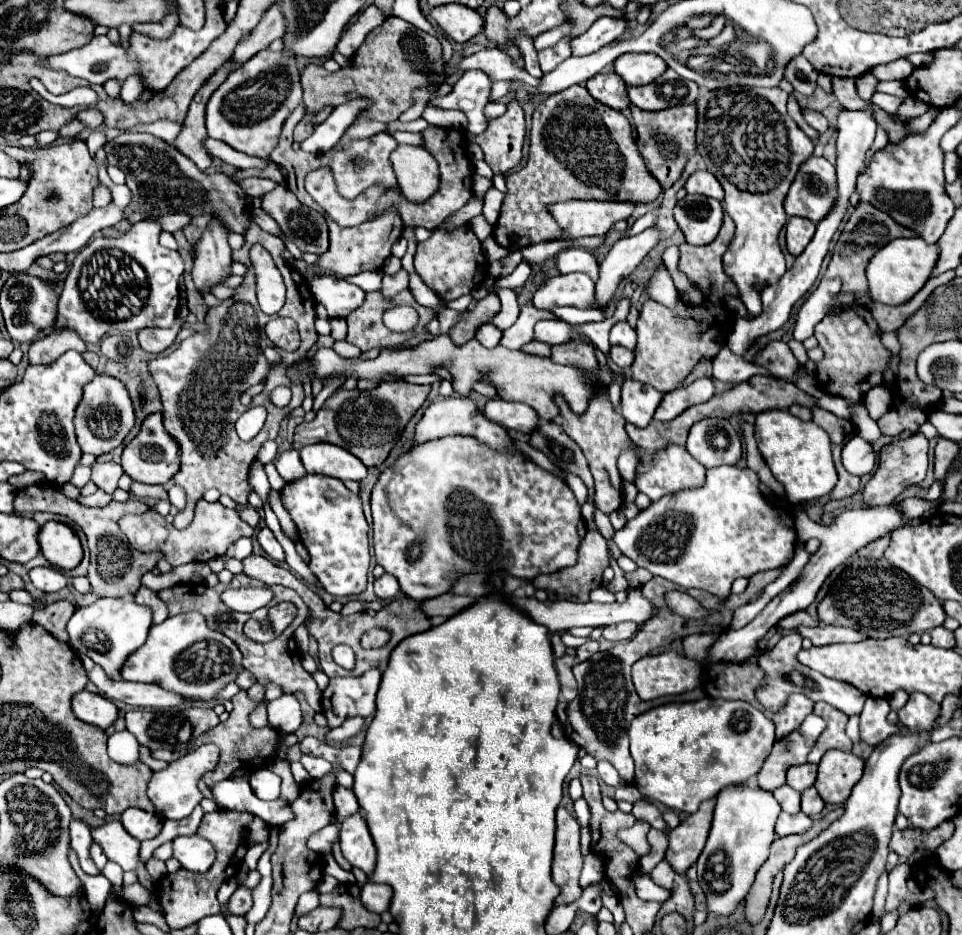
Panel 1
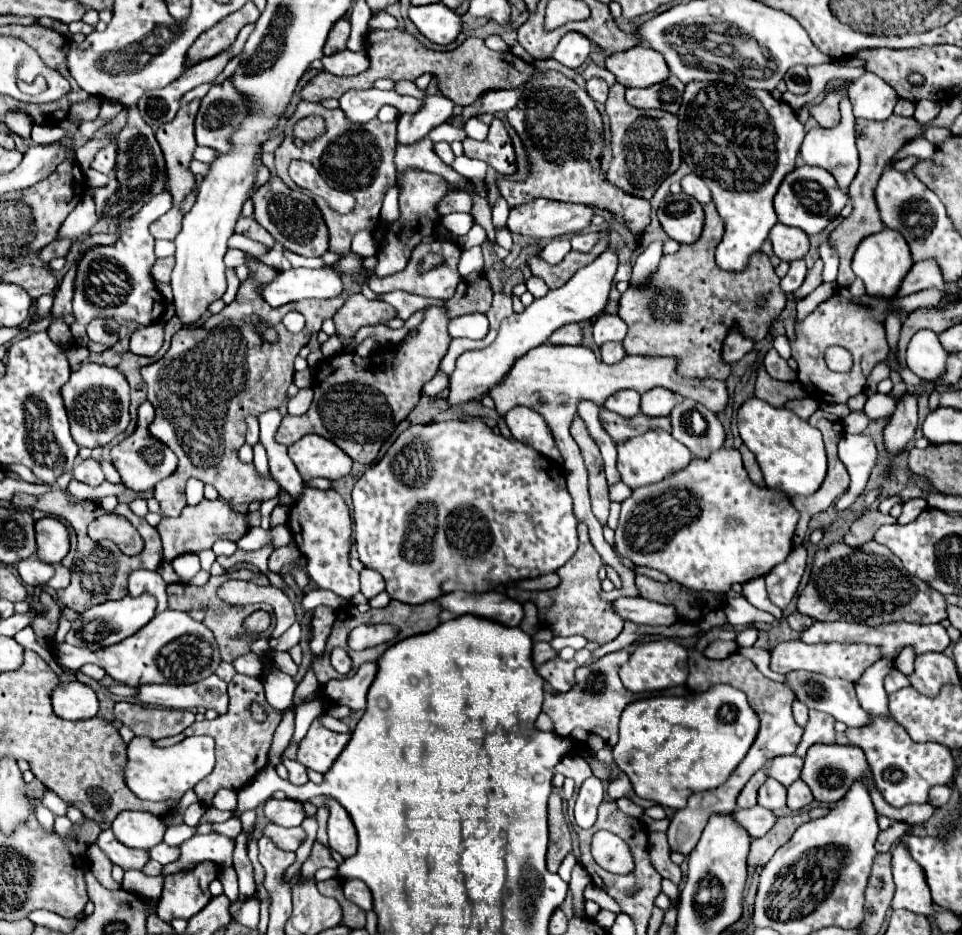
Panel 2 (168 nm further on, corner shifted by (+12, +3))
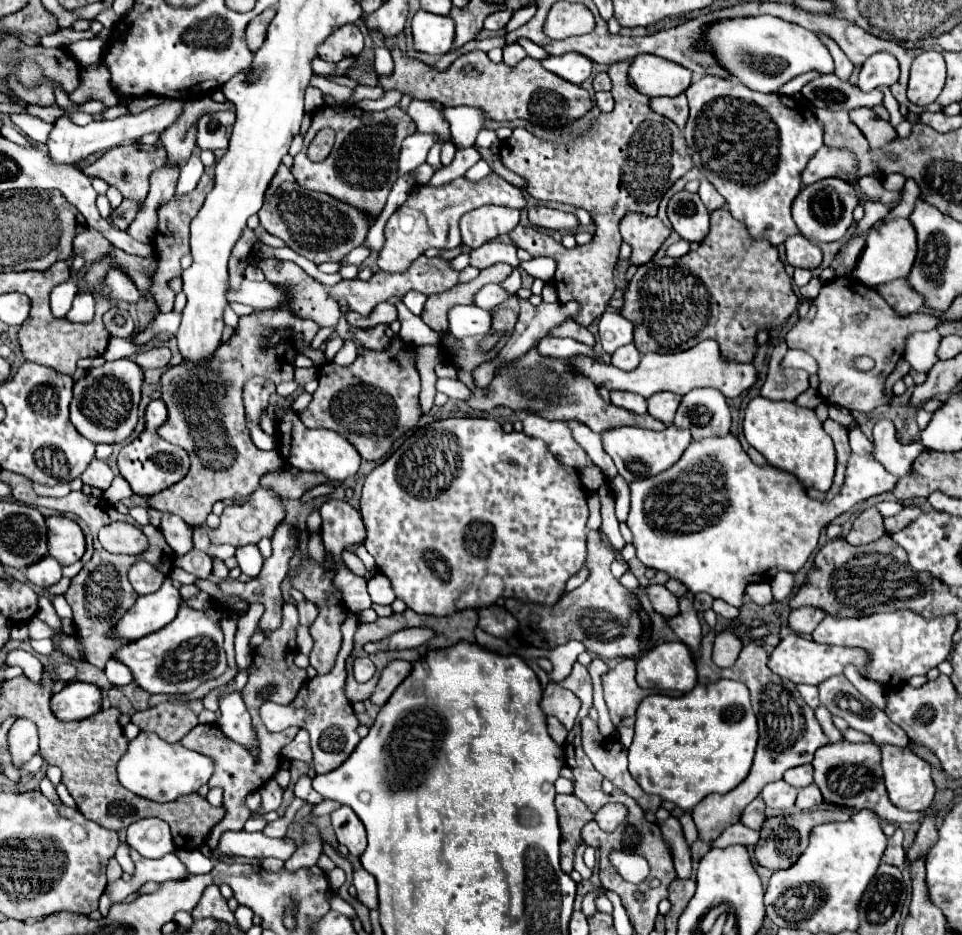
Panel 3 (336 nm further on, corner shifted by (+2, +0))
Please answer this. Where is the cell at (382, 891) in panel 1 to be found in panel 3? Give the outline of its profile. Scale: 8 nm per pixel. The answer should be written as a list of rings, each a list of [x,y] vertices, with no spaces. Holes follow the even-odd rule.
[[[364,869],[354,871],[354,887],[358,891],[358,901],[362,901],[368,909],[378,909],[378,893],[376,879]]]

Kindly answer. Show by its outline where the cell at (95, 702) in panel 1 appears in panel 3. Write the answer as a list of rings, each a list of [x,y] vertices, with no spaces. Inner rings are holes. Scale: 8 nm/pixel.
[[[70,681],[68,685],[64,685],[60,693],[52,695],[50,707],[58,719],[78,721],[98,713],[100,703],[102,703],[100,687],[82,681]]]

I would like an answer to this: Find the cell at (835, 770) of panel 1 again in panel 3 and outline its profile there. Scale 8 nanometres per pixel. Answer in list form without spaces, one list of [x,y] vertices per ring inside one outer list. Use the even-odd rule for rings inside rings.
[[[838,741],[838,743],[828,743],[820,747],[814,755],[814,783],[822,791],[822,797],[826,803],[832,805],[842,805],[850,807],[856,811],[870,809],[874,811],[880,819],[890,821],[890,823],[914,823],[922,817],[922,813],[910,813],[910,811],[900,811],[894,807],[888,799],[886,787],[884,787],[884,773],[880,765],[880,749],[876,749],[874,743],[848,743],[848,741]]]

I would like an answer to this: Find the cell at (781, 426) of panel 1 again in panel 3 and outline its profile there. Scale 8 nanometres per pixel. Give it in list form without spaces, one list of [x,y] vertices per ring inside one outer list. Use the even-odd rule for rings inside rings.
[[[754,397],[744,413],[744,435],[746,441],[760,451],[766,461],[778,469],[796,475],[806,487],[828,491],[836,469],[834,443],[822,429],[822,421],[812,409],[804,409],[794,401],[770,401]]]

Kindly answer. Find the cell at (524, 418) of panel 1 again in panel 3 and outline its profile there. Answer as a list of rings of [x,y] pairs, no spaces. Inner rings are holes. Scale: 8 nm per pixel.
[[[528,415],[524,419],[524,433],[540,439],[546,443],[546,447],[556,455],[556,459],[564,465],[570,465],[578,471],[582,471],[588,465],[586,451],[576,443],[572,437],[572,431],[562,421],[544,421],[538,415]]]

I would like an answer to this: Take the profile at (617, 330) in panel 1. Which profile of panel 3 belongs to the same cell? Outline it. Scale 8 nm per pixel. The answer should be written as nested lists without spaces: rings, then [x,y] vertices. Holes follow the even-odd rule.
[[[606,311],[600,317],[600,341],[606,353],[614,353],[618,347],[632,343],[632,323],[618,311]]]

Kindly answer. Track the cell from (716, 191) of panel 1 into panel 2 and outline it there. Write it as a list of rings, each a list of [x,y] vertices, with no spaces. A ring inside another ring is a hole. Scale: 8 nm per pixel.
[[[688,174],[688,176],[682,178],[682,190],[684,190],[686,194],[694,196],[694,198],[696,198],[698,202],[702,202],[702,204],[708,204],[708,202],[712,200],[708,186],[706,186],[704,180],[702,180],[700,176],[696,176],[696,174]]]

